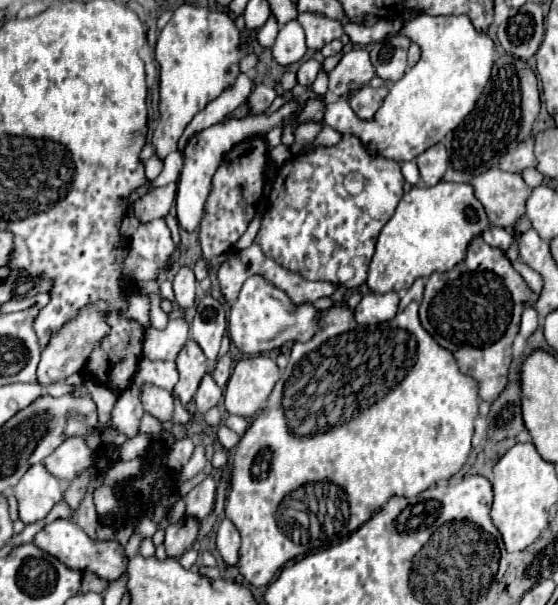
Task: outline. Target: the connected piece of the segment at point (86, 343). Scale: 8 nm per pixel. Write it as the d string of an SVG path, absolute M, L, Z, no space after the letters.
M94 303L86 309L80 311L80 315L66 323L50 341L50 345L42 351L42 359L40 359L40 365L38 365L38 383L40 385L50 385L50 383L56 383L56 381L62 381L74 373L78 373L86 361L86 357L90 355L90 351L98 345L98 341L108 333L108 325L104 323L102 315L106 311L106 305L104 303Z

